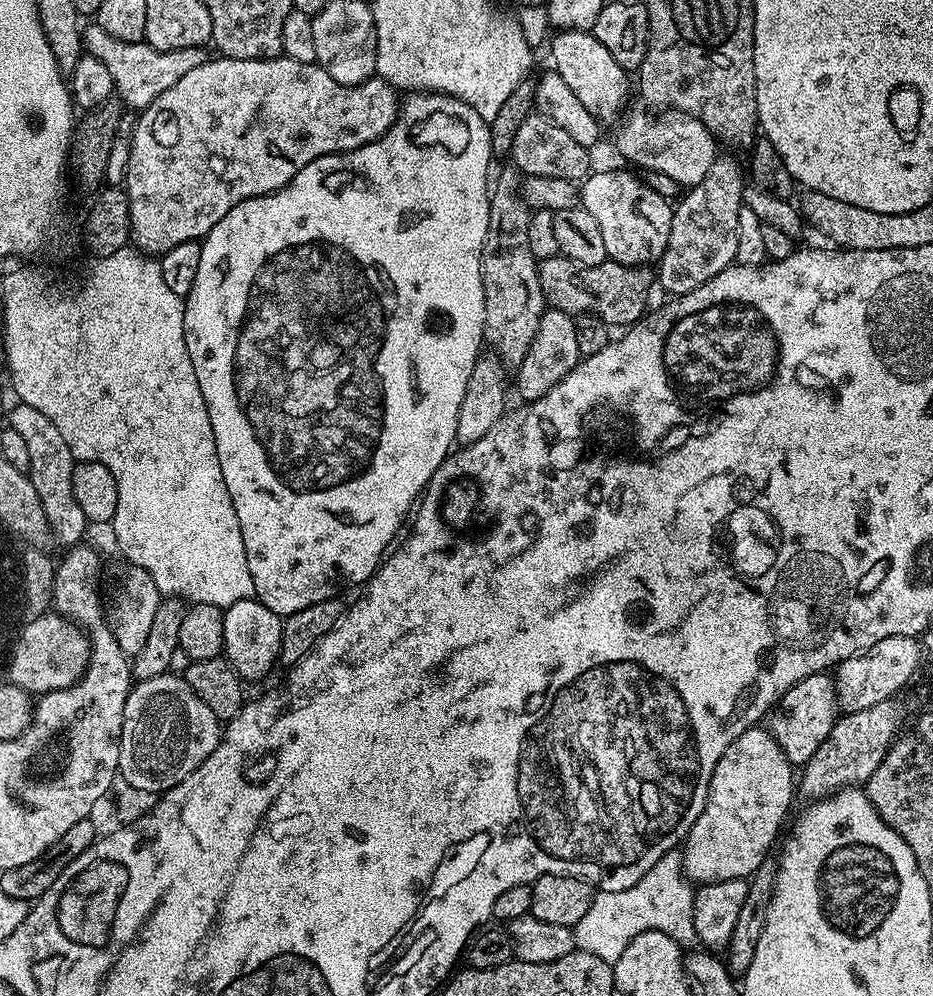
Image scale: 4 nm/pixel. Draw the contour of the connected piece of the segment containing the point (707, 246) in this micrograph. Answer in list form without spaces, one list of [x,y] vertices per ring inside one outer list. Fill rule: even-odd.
[[[718,158],[710,166],[710,174],[679,197],[672,214],[670,242],[658,261],[658,284],[669,292],[669,297],[690,294],[734,263],[738,250],[738,214],[745,207],[745,185],[741,165],[739,168],[732,160]]]

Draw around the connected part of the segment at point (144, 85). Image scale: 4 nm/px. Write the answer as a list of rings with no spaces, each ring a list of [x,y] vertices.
[[[94,22],[89,23],[82,32],[84,38],[84,51],[87,55],[98,58],[110,70],[110,78],[114,78],[115,95],[124,101],[132,110],[143,110],[158,98],[158,94],[170,90],[178,78],[190,74],[190,70],[198,70],[206,59],[204,48],[187,48],[186,50],[154,50],[146,43],[118,42],[111,34],[106,34]]]

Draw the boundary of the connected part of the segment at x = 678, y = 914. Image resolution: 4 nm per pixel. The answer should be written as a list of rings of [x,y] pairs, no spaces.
[[[676,850],[662,854],[656,865],[642,879],[634,882],[630,890],[597,891],[593,895],[590,910],[586,910],[582,922],[572,929],[576,947],[615,966],[618,958],[622,958],[622,950],[626,950],[626,946],[630,946],[630,942],[643,932],[661,932],[681,946],[695,945],[693,895],[693,885],[684,874],[683,855]]]

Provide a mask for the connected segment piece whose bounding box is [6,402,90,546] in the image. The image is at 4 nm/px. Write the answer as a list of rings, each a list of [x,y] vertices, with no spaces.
[[[19,402],[13,403],[12,413],[6,420],[7,427],[18,430],[22,439],[26,442],[28,453],[30,453],[30,466],[27,473],[32,479],[34,490],[38,490],[38,498],[42,502],[42,510],[48,519],[48,526],[53,537],[56,536],[64,543],[64,546],[76,546],[81,543],[84,536],[84,527],[89,527],[89,520],[83,516],[82,508],[74,498],[74,487],[71,476],[77,461],[74,459],[70,446],[58,434],[54,422],[46,418],[34,406],[26,406]]]

